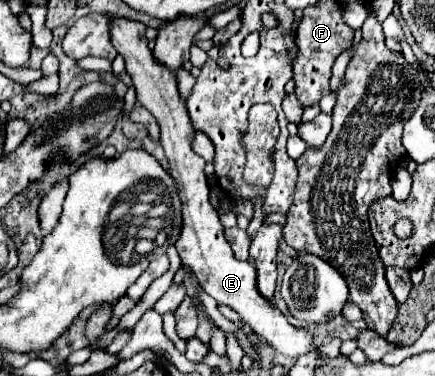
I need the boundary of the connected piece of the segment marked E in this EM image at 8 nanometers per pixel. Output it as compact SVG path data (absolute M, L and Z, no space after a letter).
M116 18L110 24L110 40L116 52L124 58L126 70L132 76L132 82L136 86L138 102L152 112L152 116L158 120L162 130L162 148L170 164L170 176L174 178L174 184L178 188L178 196L182 202L182 232L176 240L178 254L184 264L196 274L200 286L206 294L210 294L216 302L226 304L234 308L244 324L250 326L252 332L256 332L264 342L268 342L272 348L286 356L302 356L308 350L312 350L312 336L306 330L298 330L288 324L286 316L268 300L264 300L256 292L256 268L250 262L240 262L234 258L234 252L224 238L224 228L218 220L218 214L214 206L210 204L210 190L206 188L206 176L204 176L204 158L192 152L192 141L195 130L180 92L176 86L176 78L168 72L168 68L160 68L156 60L152 60L152 52L146 42L146 26L142 22L134 22L128 18Z

